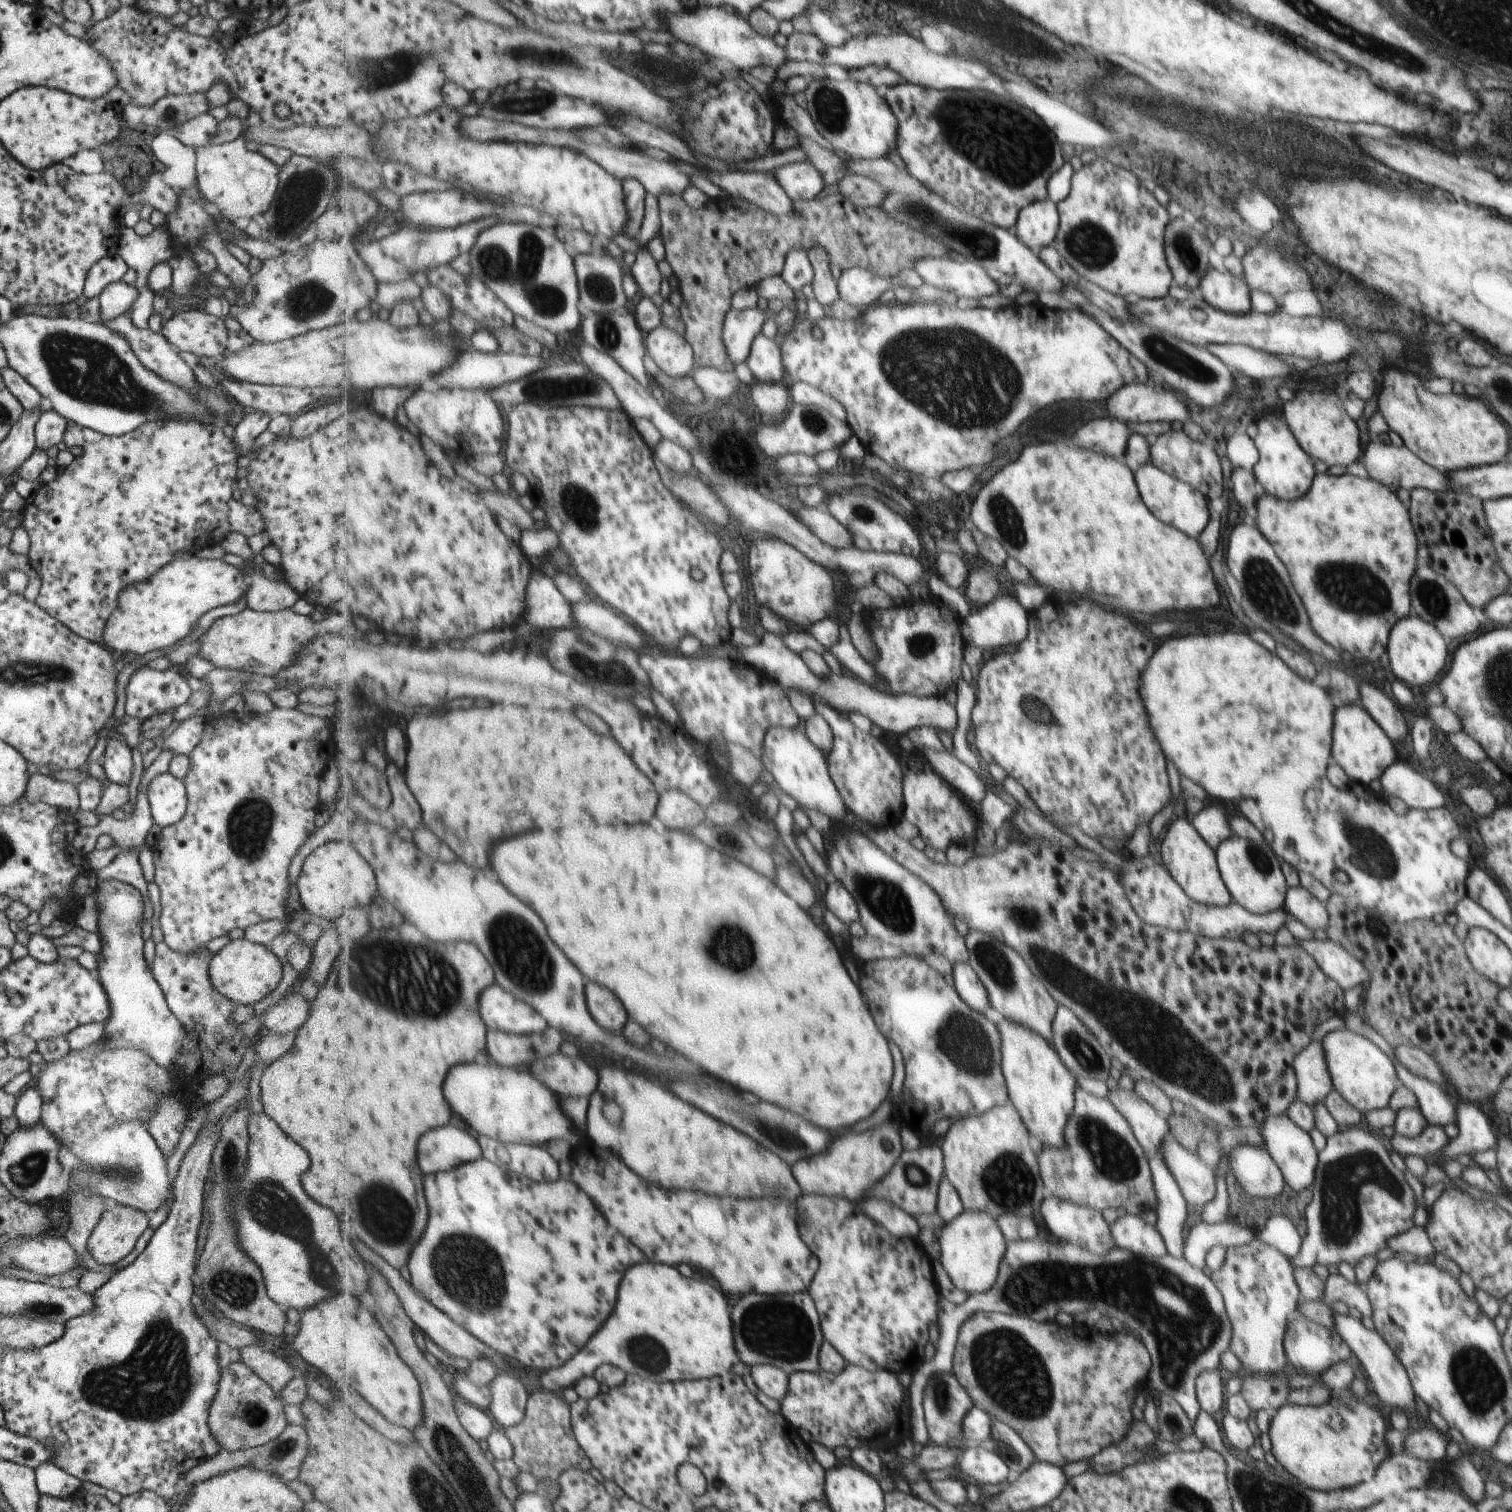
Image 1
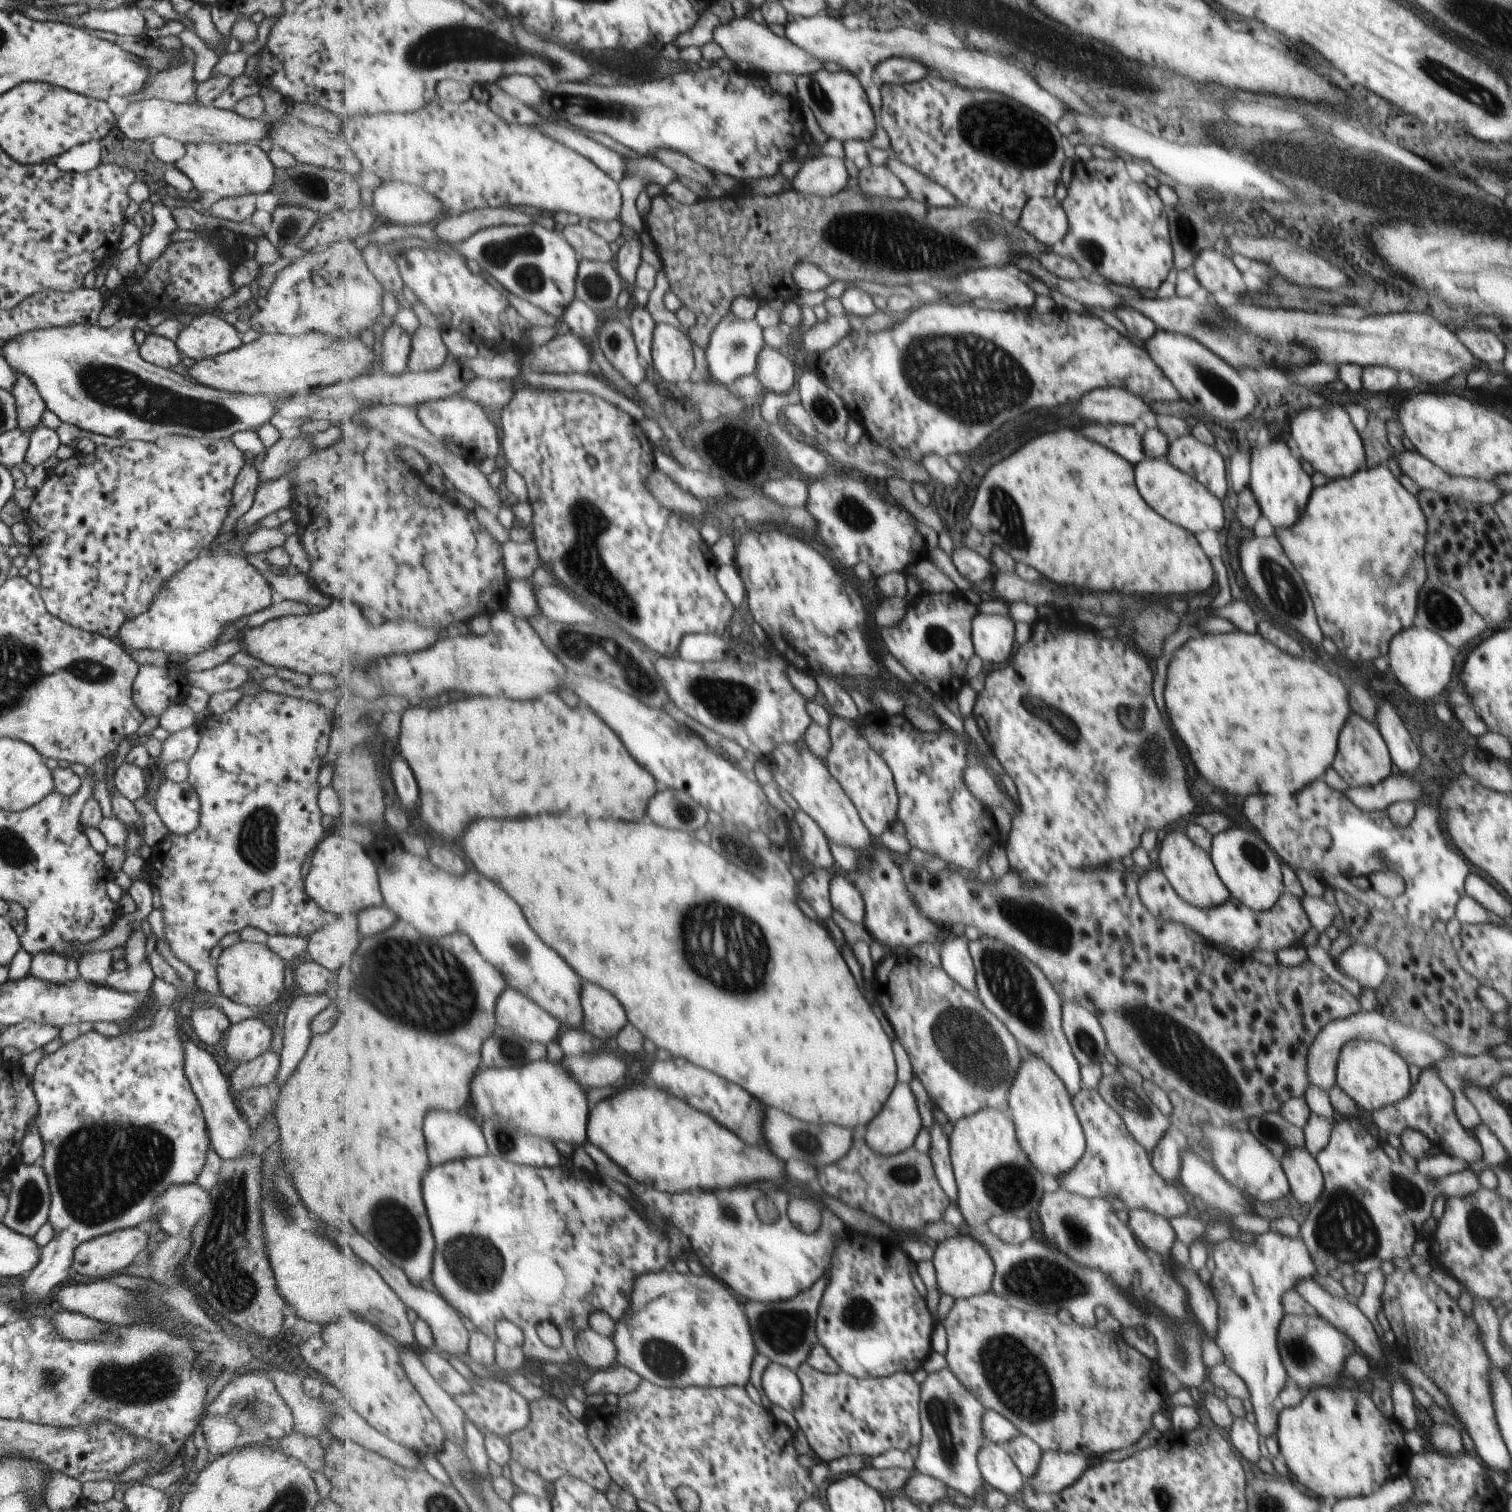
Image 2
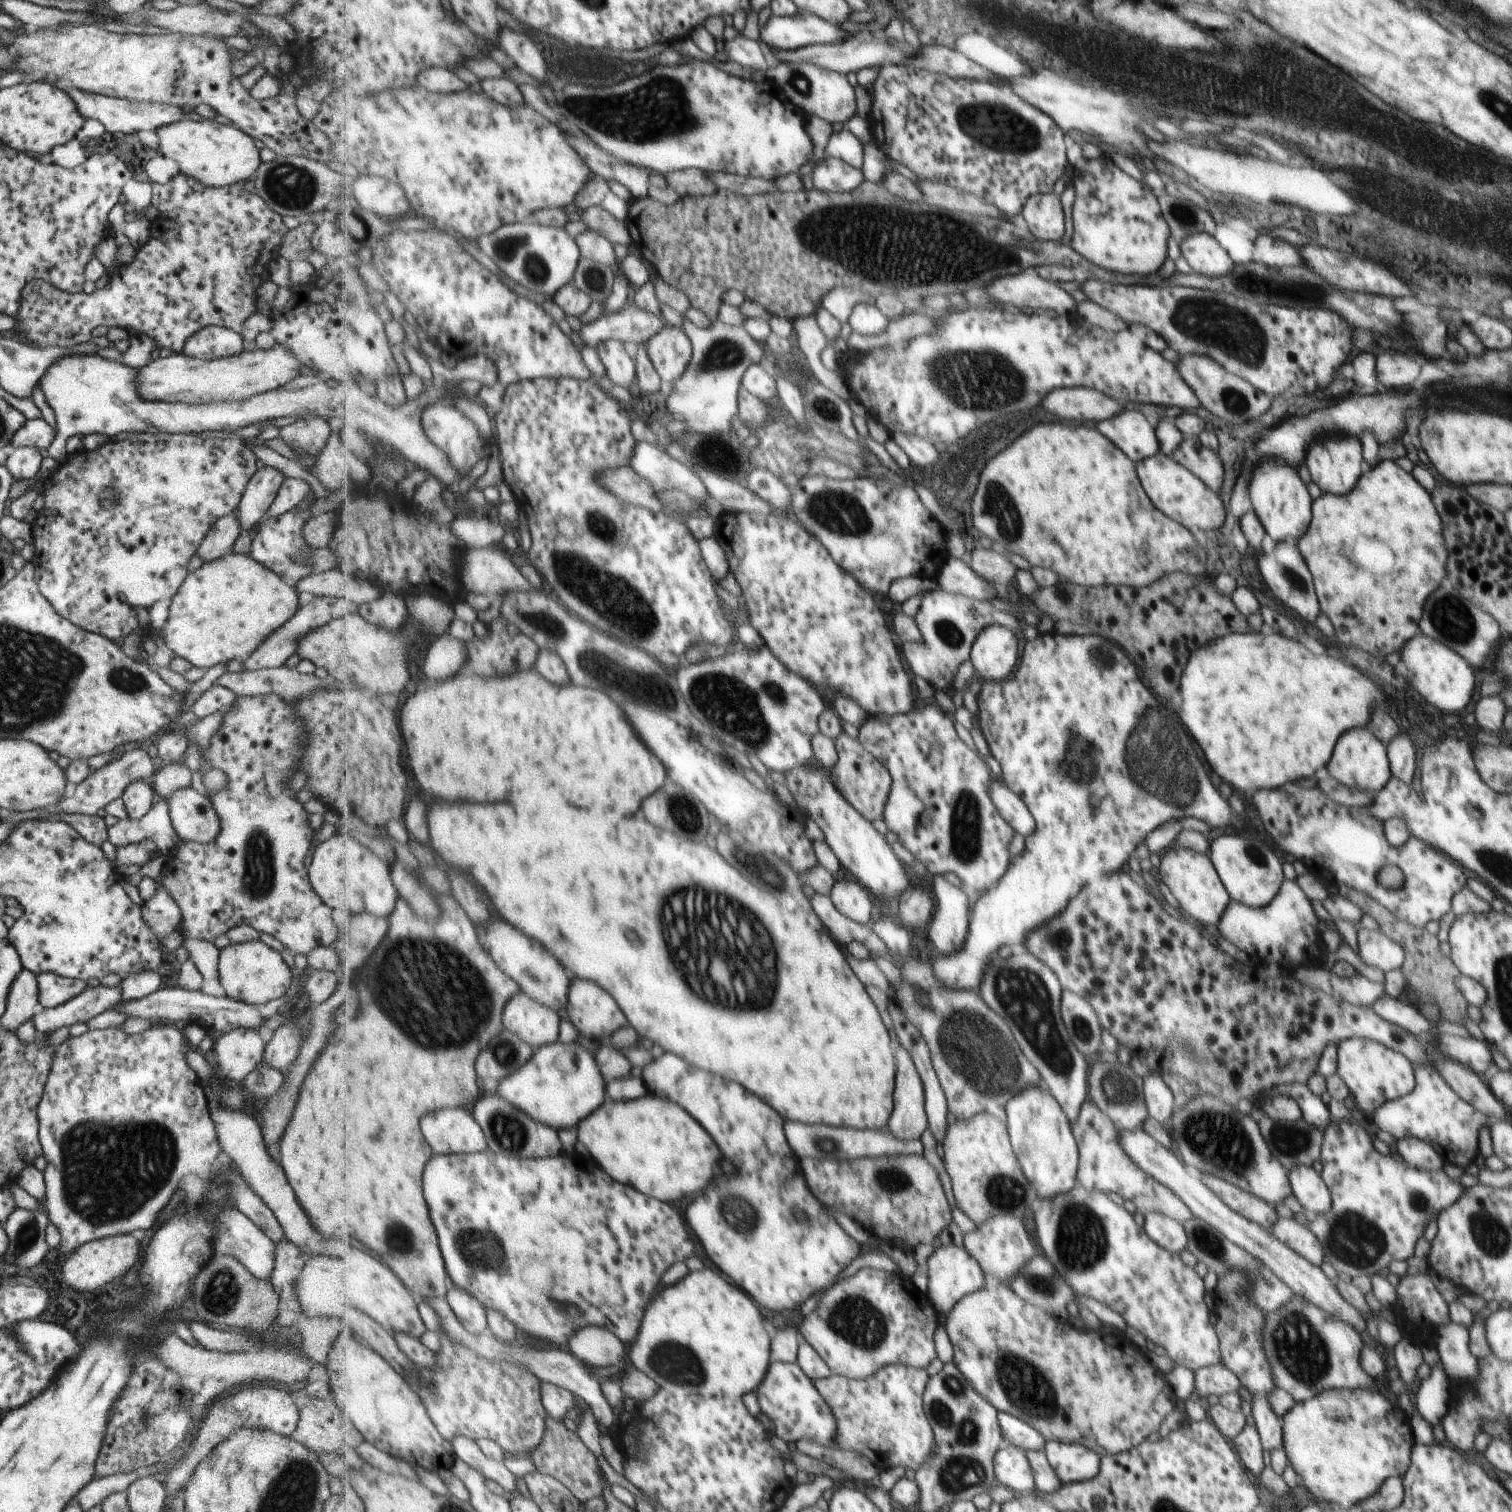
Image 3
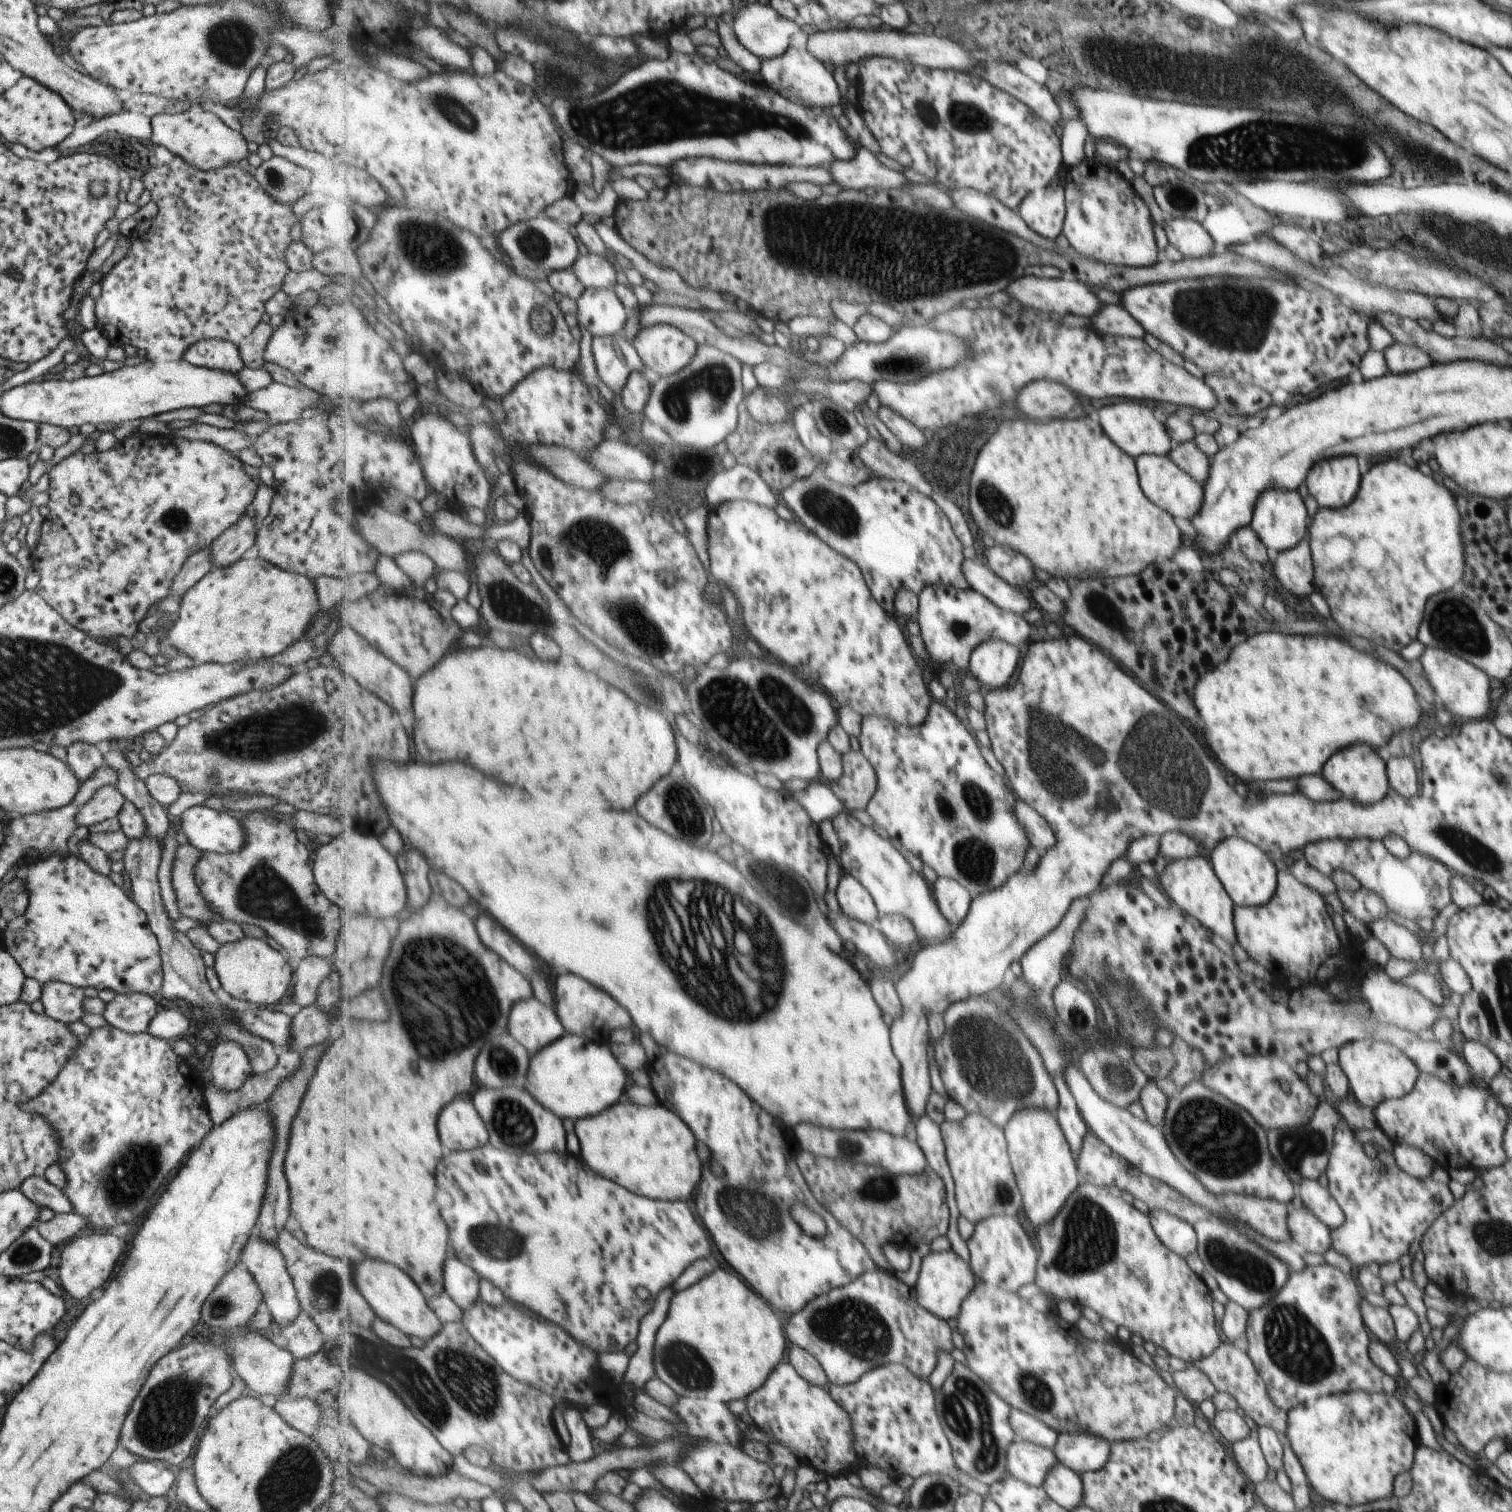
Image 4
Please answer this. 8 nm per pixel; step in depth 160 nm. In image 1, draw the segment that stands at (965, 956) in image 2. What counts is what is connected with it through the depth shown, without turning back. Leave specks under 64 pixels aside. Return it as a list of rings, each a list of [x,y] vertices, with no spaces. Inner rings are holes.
[[[959,963],[953,966],[953,978],[963,1000],[973,1010],[985,1014],[992,1007],[987,987],[970,963]]]

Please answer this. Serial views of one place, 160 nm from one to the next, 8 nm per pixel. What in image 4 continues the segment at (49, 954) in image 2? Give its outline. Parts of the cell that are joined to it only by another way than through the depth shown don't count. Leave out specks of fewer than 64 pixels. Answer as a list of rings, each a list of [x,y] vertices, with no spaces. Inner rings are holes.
[[[50,980],[40,987],[42,1012],[64,1025],[80,1020],[85,1014],[82,1011],[82,998],[82,988],[61,981]]]

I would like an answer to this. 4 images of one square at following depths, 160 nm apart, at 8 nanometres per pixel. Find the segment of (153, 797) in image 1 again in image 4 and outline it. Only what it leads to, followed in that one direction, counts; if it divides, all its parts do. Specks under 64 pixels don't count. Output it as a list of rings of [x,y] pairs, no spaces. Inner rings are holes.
[[[205,805],[188,808],[179,816],[177,828],[201,852],[232,853],[244,843],[244,829],[237,819]]]

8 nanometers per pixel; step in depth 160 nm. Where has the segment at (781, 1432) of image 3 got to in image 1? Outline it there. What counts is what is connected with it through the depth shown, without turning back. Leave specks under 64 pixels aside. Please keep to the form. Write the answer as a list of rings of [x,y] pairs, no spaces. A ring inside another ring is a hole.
[[[760,1364],[751,1368],[756,1386],[767,1396],[782,1401],[788,1394],[791,1376],[775,1365]]]

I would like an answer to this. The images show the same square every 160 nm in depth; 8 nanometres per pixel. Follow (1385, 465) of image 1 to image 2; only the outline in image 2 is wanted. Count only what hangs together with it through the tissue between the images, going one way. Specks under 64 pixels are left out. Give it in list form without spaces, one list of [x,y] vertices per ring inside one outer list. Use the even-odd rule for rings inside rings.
[[[1403,450],[1395,454],[1401,474],[1409,476],[1419,489],[1427,489],[1445,496],[1463,498],[1477,504],[1493,505],[1503,494],[1491,481],[1471,477],[1451,476],[1417,452]]]

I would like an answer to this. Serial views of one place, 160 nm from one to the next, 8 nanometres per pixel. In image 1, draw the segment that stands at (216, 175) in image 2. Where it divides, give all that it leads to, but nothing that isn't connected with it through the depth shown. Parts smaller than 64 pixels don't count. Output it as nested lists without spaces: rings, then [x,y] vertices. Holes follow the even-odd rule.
[[[240,137],[230,143],[203,145],[193,148],[196,161],[196,188],[199,194],[215,204],[220,215],[230,221],[253,219],[263,215],[275,196],[278,166],[257,151],[247,150]]]

